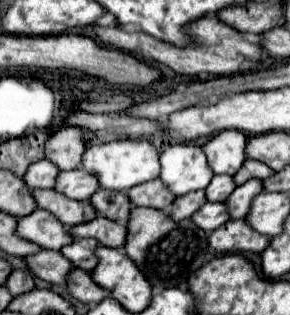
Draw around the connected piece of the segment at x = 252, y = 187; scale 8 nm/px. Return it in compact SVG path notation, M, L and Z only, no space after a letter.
M252 178L252 180L248 180L246 184L238 186L238 188L224 200L230 218L234 218L234 220L244 218L244 216L248 214L248 210L250 210L250 200L252 200L258 192L262 192L262 182L256 180L256 178Z

